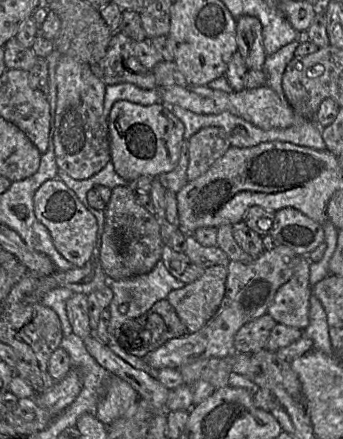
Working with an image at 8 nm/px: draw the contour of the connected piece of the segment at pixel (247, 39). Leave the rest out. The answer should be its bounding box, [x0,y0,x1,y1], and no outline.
[236,16,267,70]

